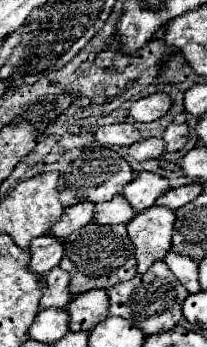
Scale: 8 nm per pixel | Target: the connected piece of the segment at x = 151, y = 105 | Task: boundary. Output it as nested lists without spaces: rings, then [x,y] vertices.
[[[151,94],[131,104],[129,118],[133,122],[155,122],[171,108],[171,98],[167,94]]]

